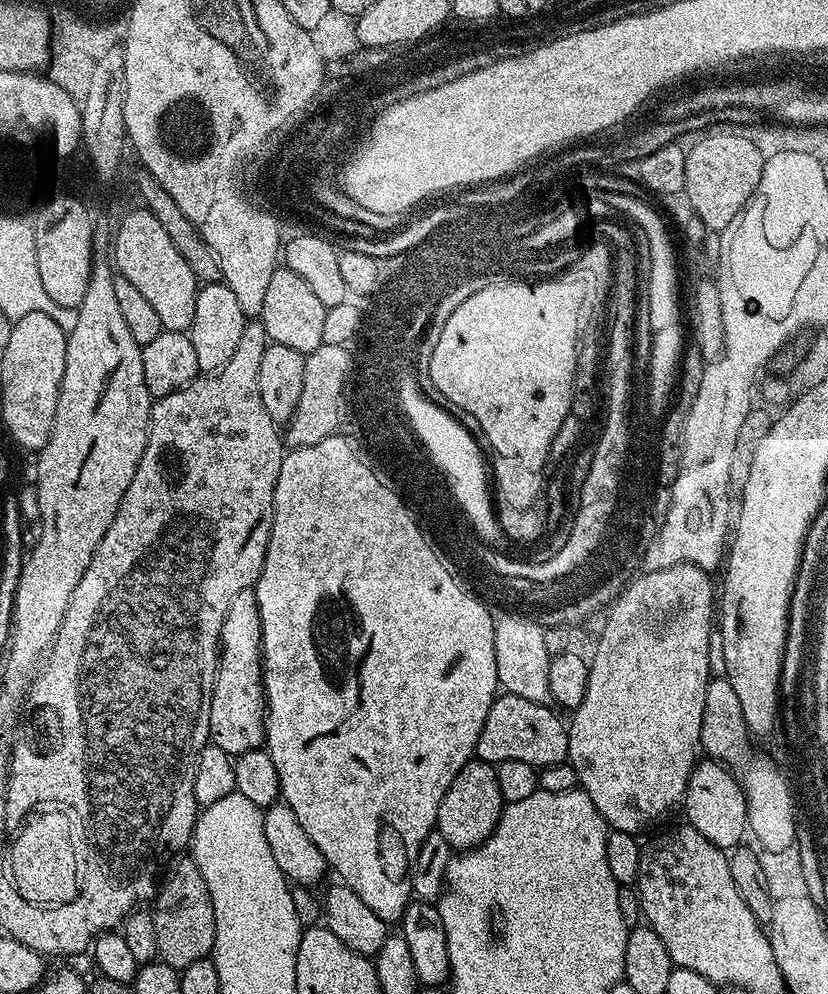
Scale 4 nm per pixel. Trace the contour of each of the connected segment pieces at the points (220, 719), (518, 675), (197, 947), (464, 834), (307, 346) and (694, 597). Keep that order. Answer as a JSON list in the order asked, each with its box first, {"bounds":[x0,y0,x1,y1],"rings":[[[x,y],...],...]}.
[{"bounds":[209,587,265,758],"rings":[[[255,587],[242,590],[242,594],[230,602],[220,635],[220,667],[216,669],[216,681],[210,698],[209,741],[218,750],[226,750],[233,758],[261,747],[265,743],[264,722],[264,670],[262,667],[262,622],[258,614],[258,598]]]},{"bounds":[494,612,551,705],"rings":[[[512,612],[509,616],[499,617],[494,630],[494,662],[496,663],[497,685],[507,695],[526,698],[526,702],[551,705],[550,694],[550,656],[543,638],[545,626],[539,619],[519,616]]]},{"bounds":[151,858,216,970],"rings":[[[191,858],[180,859],[184,860],[178,861],[176,865],[173,863],[166,879],[159,885],[154,897],[156,908],[151,909],[158,938],[156,955],[177,970],[183,970],[199,960],[209,959],[216,941],[214,902],[210,902],[210,890],[206,890],[206,878],[202,878]]]},{"bounds":[435,759,504,850],"rings":[[[471,759],[450,782],[446,790],[446,798],[442,798],[442,806],[438,806],[438,818],[435,831],[446,838],[446,842],[453,850],[467,850],[477,848],[500,821],[500,814],[504,810],[504,799],[498,790],[498,778],[493,765],[485,760]]]},{"bounds":[258,266,328,353],"rings":[[[280,266],[270,278],[270,286],[266,289],[266,299],[262,301],[262,310],[258,320],[264,325],[269,341],[273,344],[290,346],[290,350],[298,350],[302,353],[318,350],[318,346],[324,343],[322,338],[322,325],[326,322],[328,309],[306,286],[294,270]]]},{"bounds":[567,564,714,834],"rings":[[[679,564],[678,566],[670,566],[669,568],[663,568],[662,570],[654,570],[653,572],[644,572],[637,575],[635,579],[631,581],[624,588],[623,592],[616,597],[607,609],[606,615],[608,617],[604,620],[604,629],[600,632],[600,637],[596,640],[596,653],[590,656],[590,663],[588,665],[588,685],[586,686],[586,694],[582,698],[582,706],[578,706],[571,713],[572,724],[567,725],[568,729],[568,759],[567,763],[572,764],[572,768],[576,771],[579,787],[583,788],[586,794],[590,794],[590,802],[594,802],[594,806],[598,806],[598,814],[602,814],[602,818],[606,821],[609,829],[617,832],[631,832],[633,834],[640,834],[643,828],[651,826],[655,820],[660,820],[672,807],[679,805],[684,799],[684,791],[686,790],[686,782],[690,778],[692,769],[696,767],[698,763],[698,749],[700,748],[700,731],[702,730],[702,710],[706,706],[706,686],[711,677],[710,665],[709,665],[709,643],[710,634],[714,629],[714,588],[712,592],[712,579],[713,577],[709,573],[703,572],[697,564]]]}]

